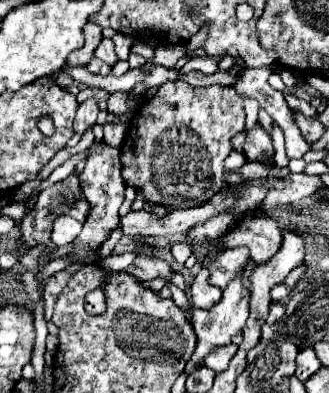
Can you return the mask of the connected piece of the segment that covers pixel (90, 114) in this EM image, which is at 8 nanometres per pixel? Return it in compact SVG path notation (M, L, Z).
M88 98L86 102L82 102L78 106L76 112L76 120L74 120L74 130L76 132L84 132L86 128L92 128L92 124L96 122L100 108L98 108L98 100L96 98Z

